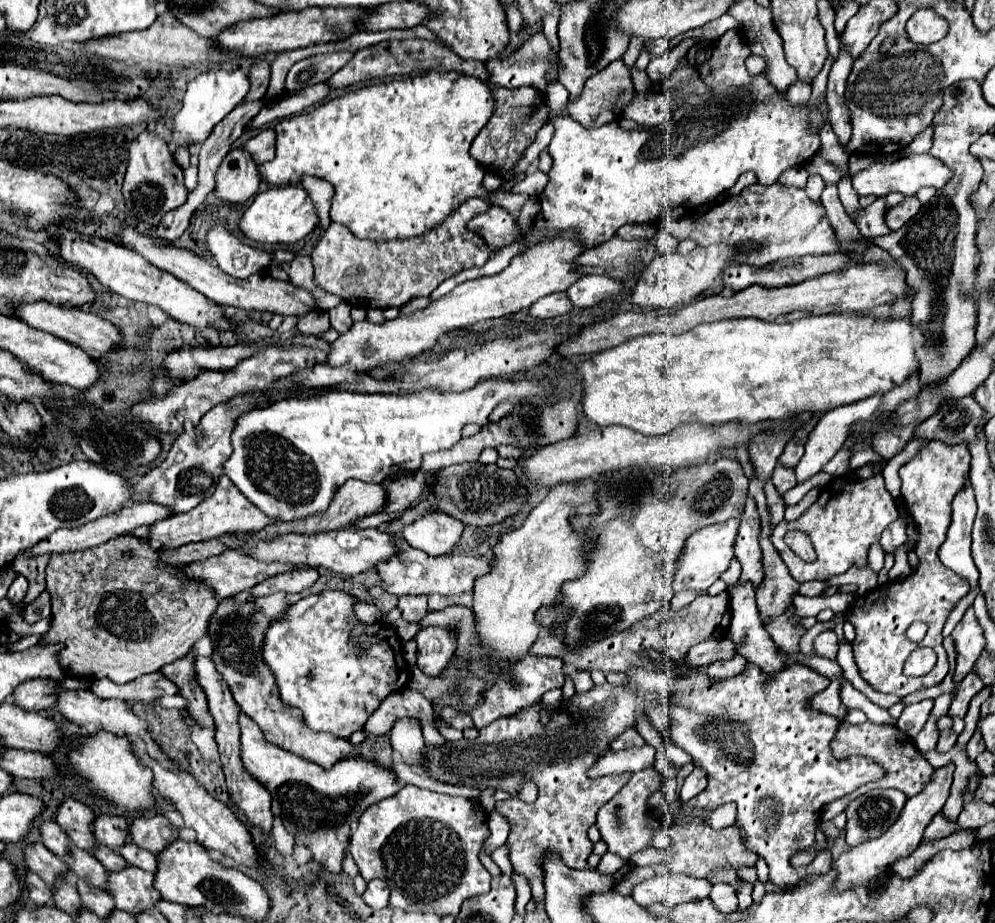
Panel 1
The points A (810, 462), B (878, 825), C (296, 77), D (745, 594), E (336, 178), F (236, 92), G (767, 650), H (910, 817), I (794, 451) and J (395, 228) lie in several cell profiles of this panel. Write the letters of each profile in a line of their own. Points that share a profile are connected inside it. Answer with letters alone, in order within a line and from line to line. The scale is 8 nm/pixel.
A
B
C
D G
E J
F
H
I

